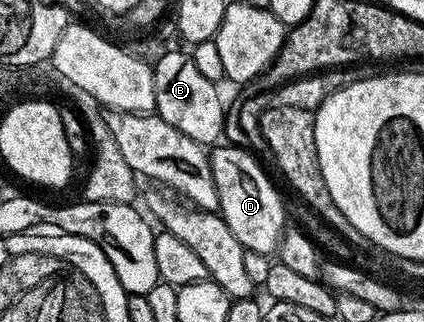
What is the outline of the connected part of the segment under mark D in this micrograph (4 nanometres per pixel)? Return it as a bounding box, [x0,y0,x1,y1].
[210,146,286,256]

